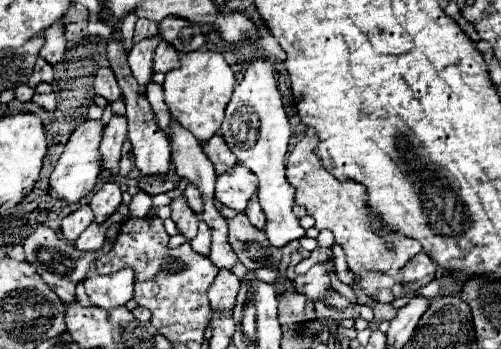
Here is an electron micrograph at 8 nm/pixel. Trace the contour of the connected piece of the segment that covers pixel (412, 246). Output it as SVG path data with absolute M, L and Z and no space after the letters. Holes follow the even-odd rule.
M301 138L293 152L287 158L287 180L291 186L295 186L295 204L303 206L309 216L315 218L317 230L331 230L335 236L335 242L343 246L347 254L347 264L353 274L361 274L367 270L379 270L387 272L397 278L397 272L409 258L419 254L423 248L419 240L383 232L379 228L381 222L375 212L371 212L367 204L367 192L365 186L355 180L339 180L335 178L321 162L321 158L315 154L317 138ZM389 244L393 248L389 248Z

